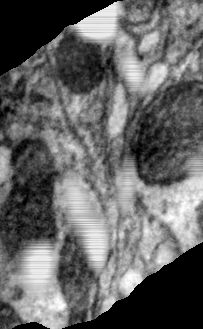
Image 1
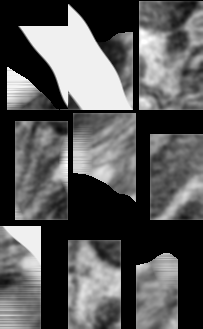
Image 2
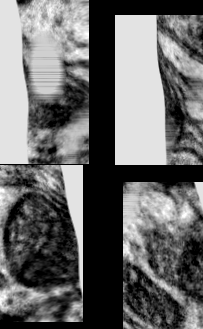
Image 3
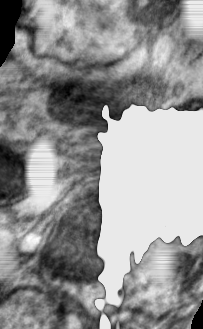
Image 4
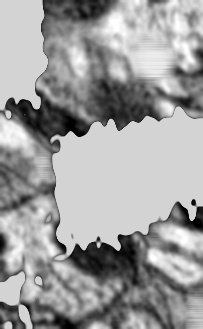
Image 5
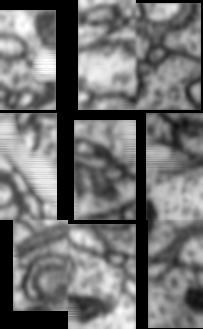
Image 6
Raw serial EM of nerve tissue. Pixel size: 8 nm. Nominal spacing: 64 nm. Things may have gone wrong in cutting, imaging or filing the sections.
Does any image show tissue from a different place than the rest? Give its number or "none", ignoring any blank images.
6

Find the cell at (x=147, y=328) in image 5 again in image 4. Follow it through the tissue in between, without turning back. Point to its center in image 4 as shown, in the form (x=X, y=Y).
(x=22, y=319)

